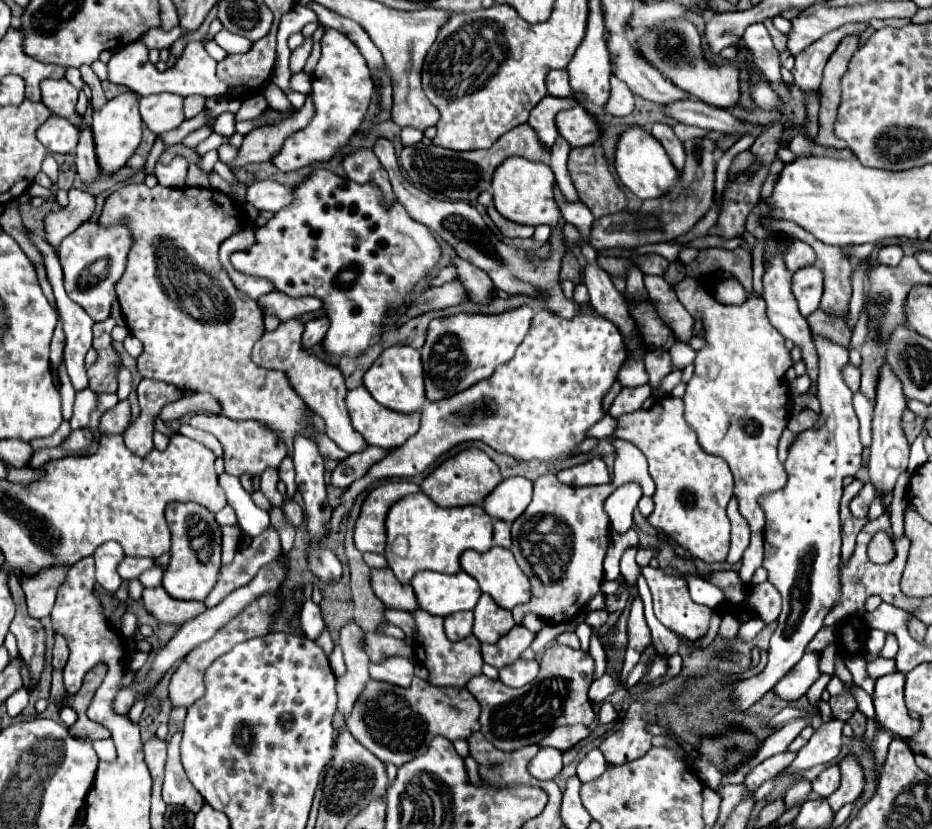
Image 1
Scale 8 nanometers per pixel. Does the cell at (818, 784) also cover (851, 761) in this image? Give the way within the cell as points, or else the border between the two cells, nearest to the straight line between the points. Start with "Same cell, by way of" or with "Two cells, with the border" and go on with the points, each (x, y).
Two cells, with the border (827, 798), (829, 798), (829, 795), (832, 795), (840, 787), (840, 765)

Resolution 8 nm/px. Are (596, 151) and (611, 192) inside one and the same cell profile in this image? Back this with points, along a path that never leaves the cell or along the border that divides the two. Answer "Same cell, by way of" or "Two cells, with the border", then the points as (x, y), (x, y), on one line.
Same cell, by way of (600, 172)

